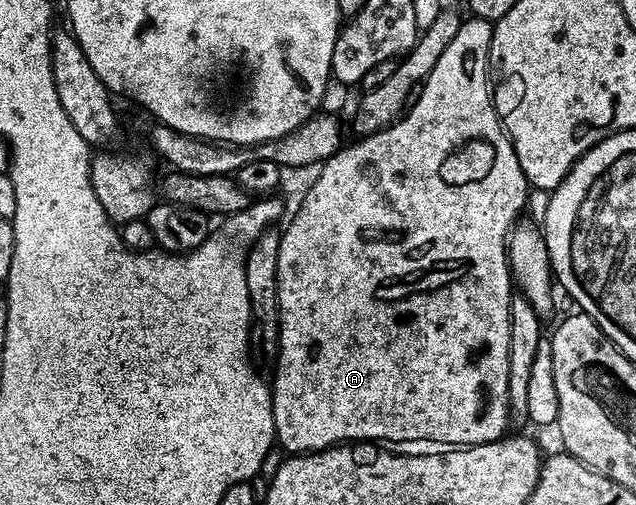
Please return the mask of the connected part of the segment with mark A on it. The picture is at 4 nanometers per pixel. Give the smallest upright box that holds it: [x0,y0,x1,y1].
[270,18,530,452]

